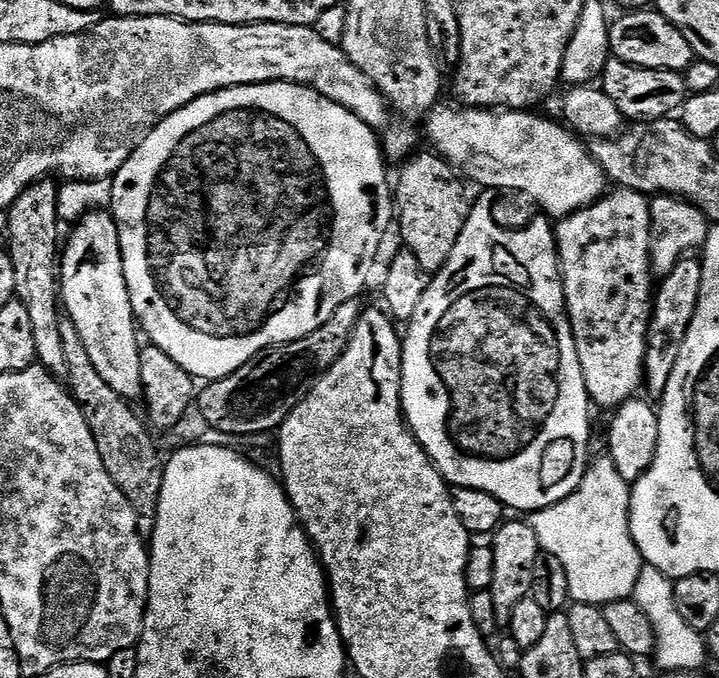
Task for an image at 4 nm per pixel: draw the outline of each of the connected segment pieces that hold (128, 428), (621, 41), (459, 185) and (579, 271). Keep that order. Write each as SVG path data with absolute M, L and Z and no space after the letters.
M67 314L61 315L58 327L66 353L67 387L90 426L90 434L94 434L94 442L98 442L98 454L102 454L102 466L106 466L106 474L114 478L114 486L118 486L118 490L126 494L126 502L134 506L141 536L151 538L156 529L156 511L162 494L165 466L165 461L162 456L160 460L160 452L152 441L153 433L142 416L140 421L139 414L132 409L133 405L110 390L102 374L94 370L94 362L90 362L90 353L82 343L82 334L78 334L78 326L74 326Z
M628 10L608 25L610 53L615 59L630 66L646 70L670 70L685 72L694 59L690 42L682 35L682 30L674 22L666 22L662 14L655 10Z
M421 151L403 165L400 177L394 180L394 220L400 224L403 247L418 258L422 270L435 274L446 266L454 246L458 246L458 234L468 221L470 196L459 172L439 154Z
M617 187L600 197L590 206L578 210L574 214L563 217L555 225L556 253L560 259L560 277L564 283L564 307L568 313L568 321L574 334L574 346L578 350L578 362L582 366L582 378L586 382L589 401L600 408L615 410L620 405L633 399L637 395L636 391L641 391L644 383L644 355L648 345L648 321L652 319L652 309L654 307L654 273L650 262L650 230L652 229L652 219L650 218L650 200L643 192L635 192L629 188Z

